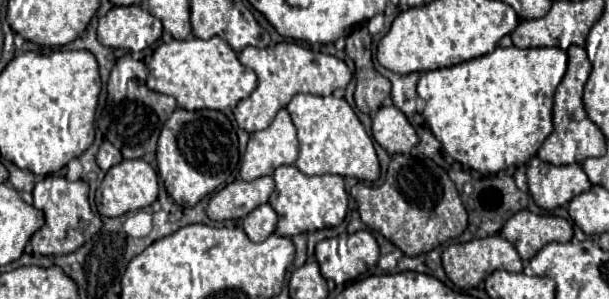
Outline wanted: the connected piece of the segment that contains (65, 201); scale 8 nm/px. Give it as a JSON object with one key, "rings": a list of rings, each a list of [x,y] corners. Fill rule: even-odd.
{"rings":[[[45,176],[39,180],[33,188],[35,208],[39,208],[45,214],[45,224],[41,230],[37,230],[31,238],[31,246],[35,254],[43,256],[61,256],[71,254],[79,246],[83,246],[95,232],[101,228],[101,220],[95,220],[95,214],[89,206],[89,184],[83,180],[69,182],[63,176]]]}

